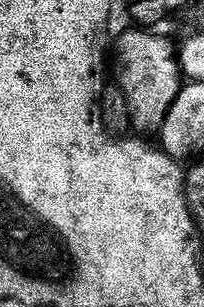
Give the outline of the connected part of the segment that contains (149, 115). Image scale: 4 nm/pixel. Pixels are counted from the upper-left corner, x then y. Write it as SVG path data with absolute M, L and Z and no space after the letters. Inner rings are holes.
M136 30L140 32L124 32L120 36L120 41L115 41L114 52L116 48L116 64L120 67L120 83L124 95L131 106L131 119L136 122L140 128L159 129L172 109L172 103L176 95L180 93L182 83L182 73L180 70L180 61L178 59L177 49L164 36L151 36L151 31Z

